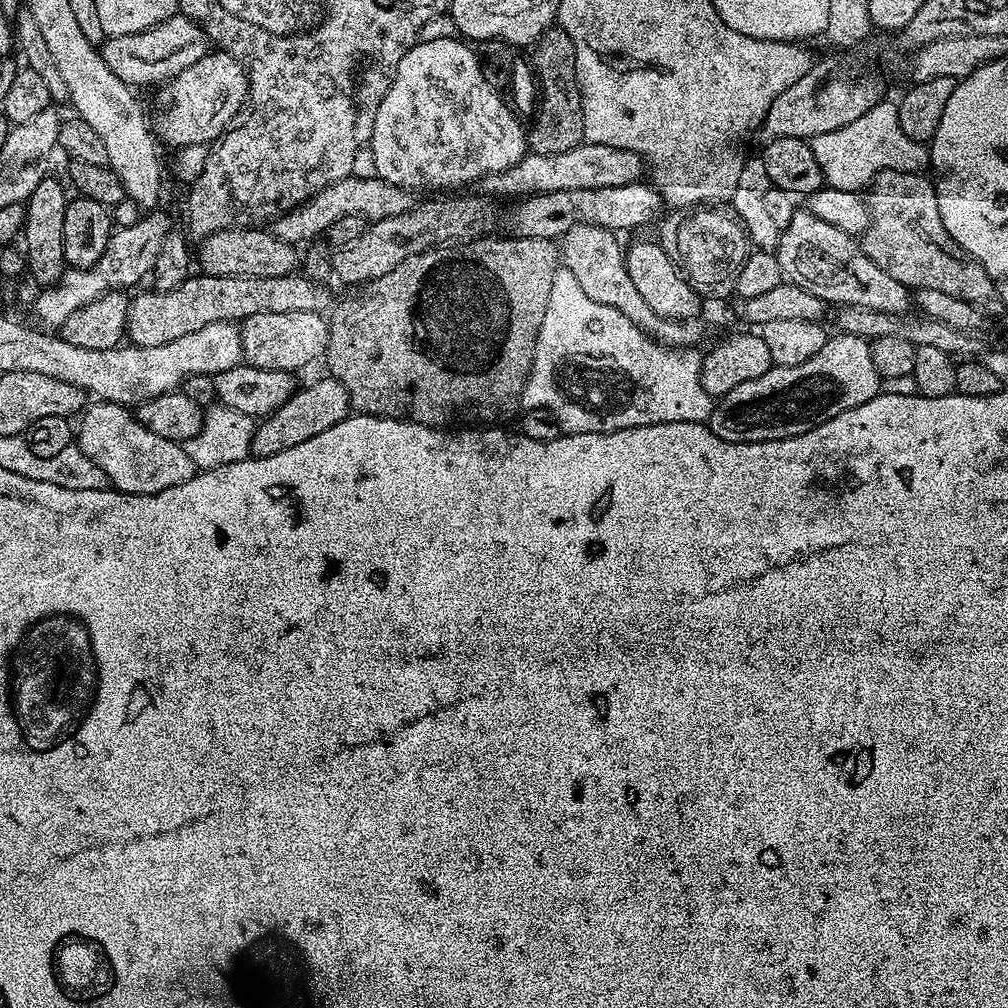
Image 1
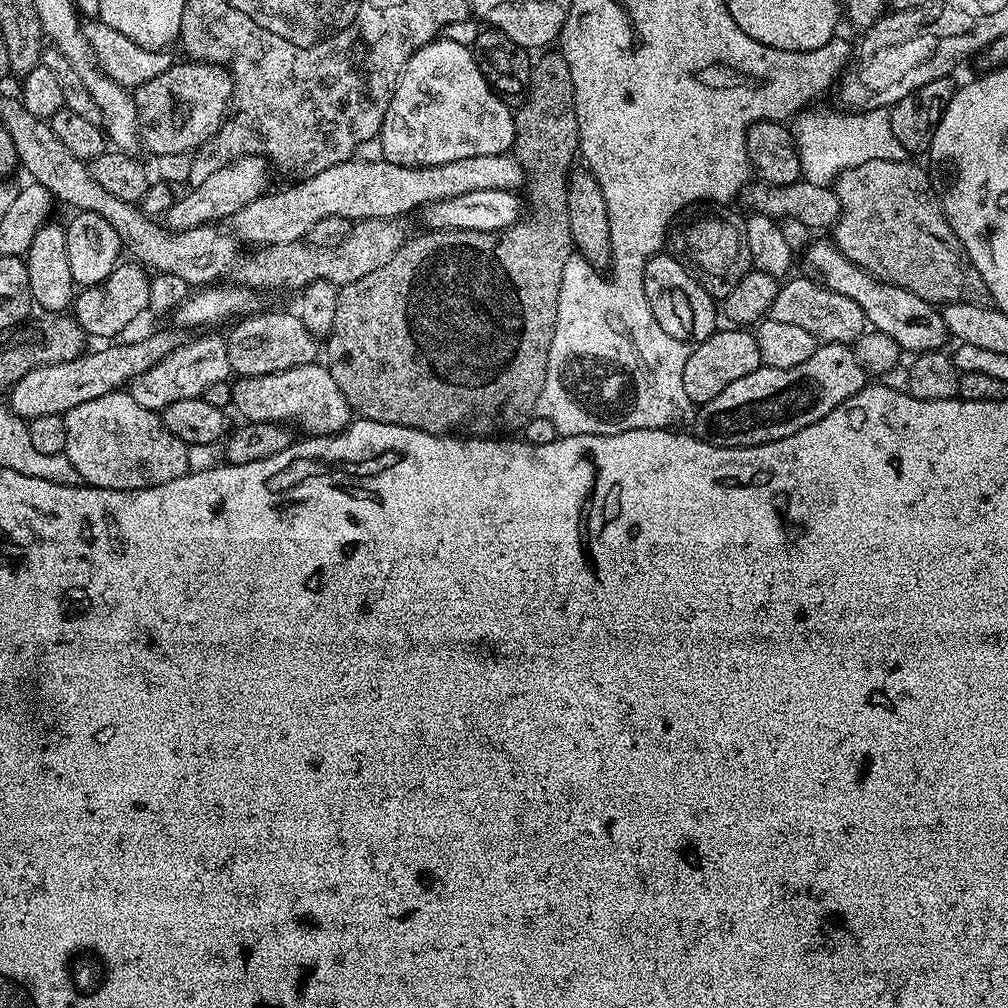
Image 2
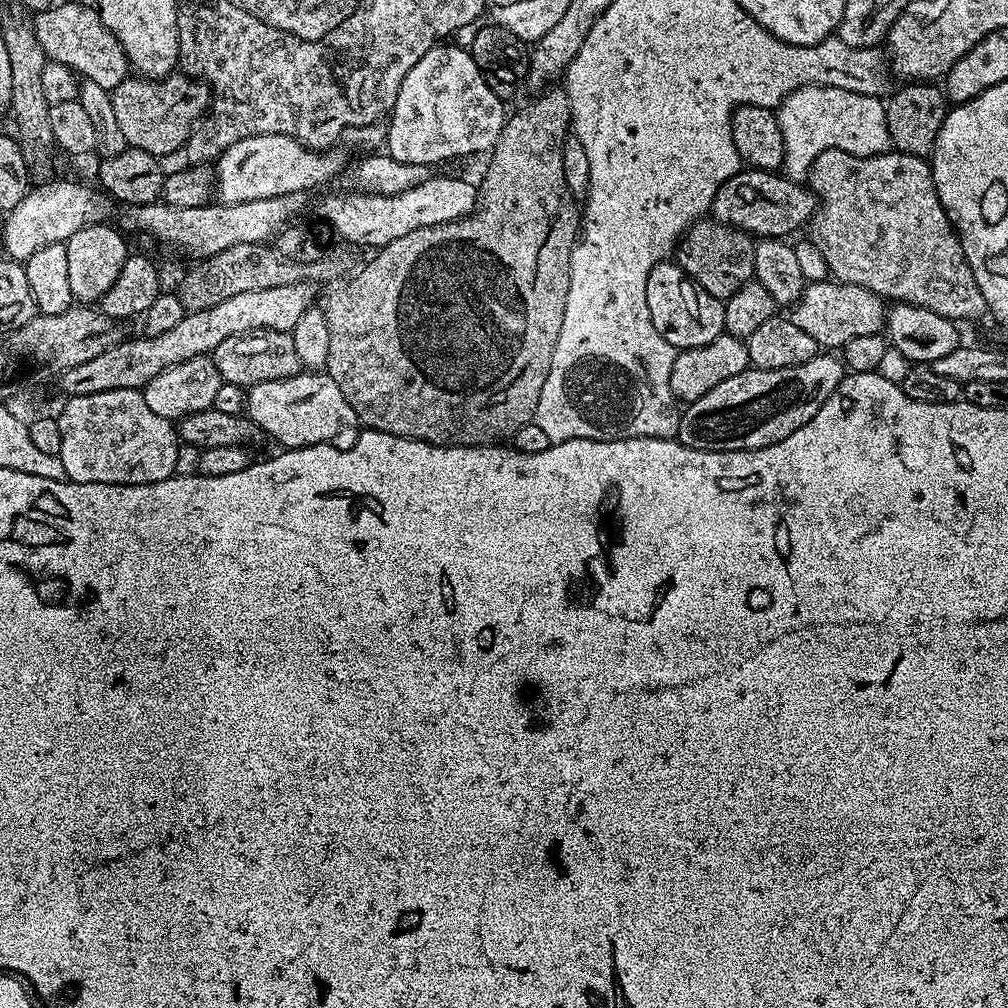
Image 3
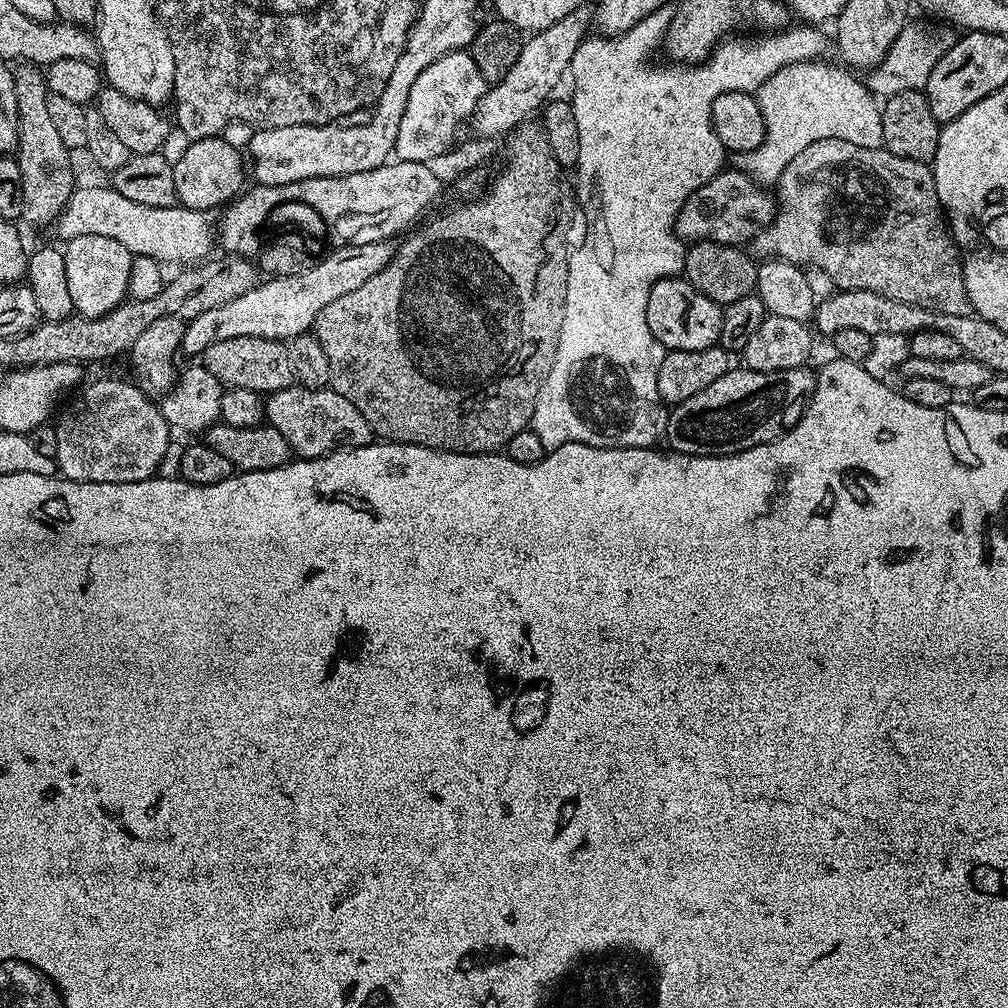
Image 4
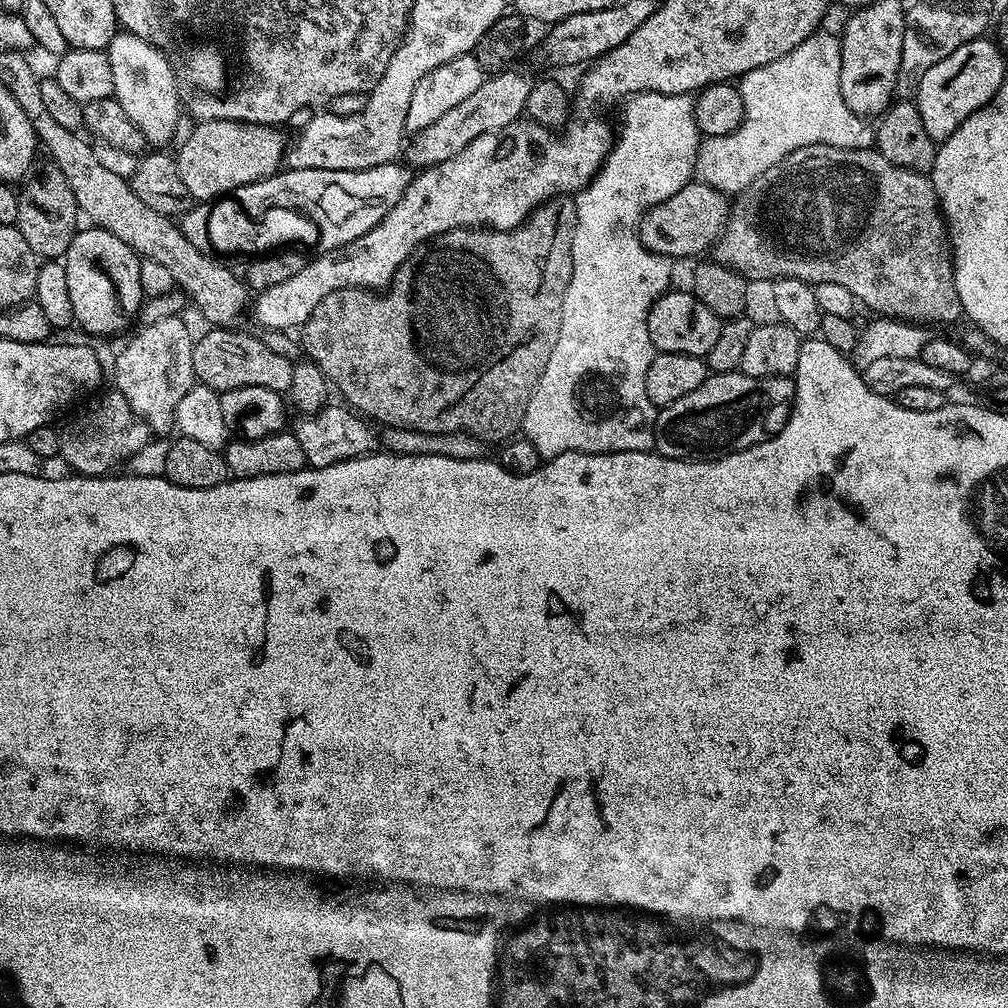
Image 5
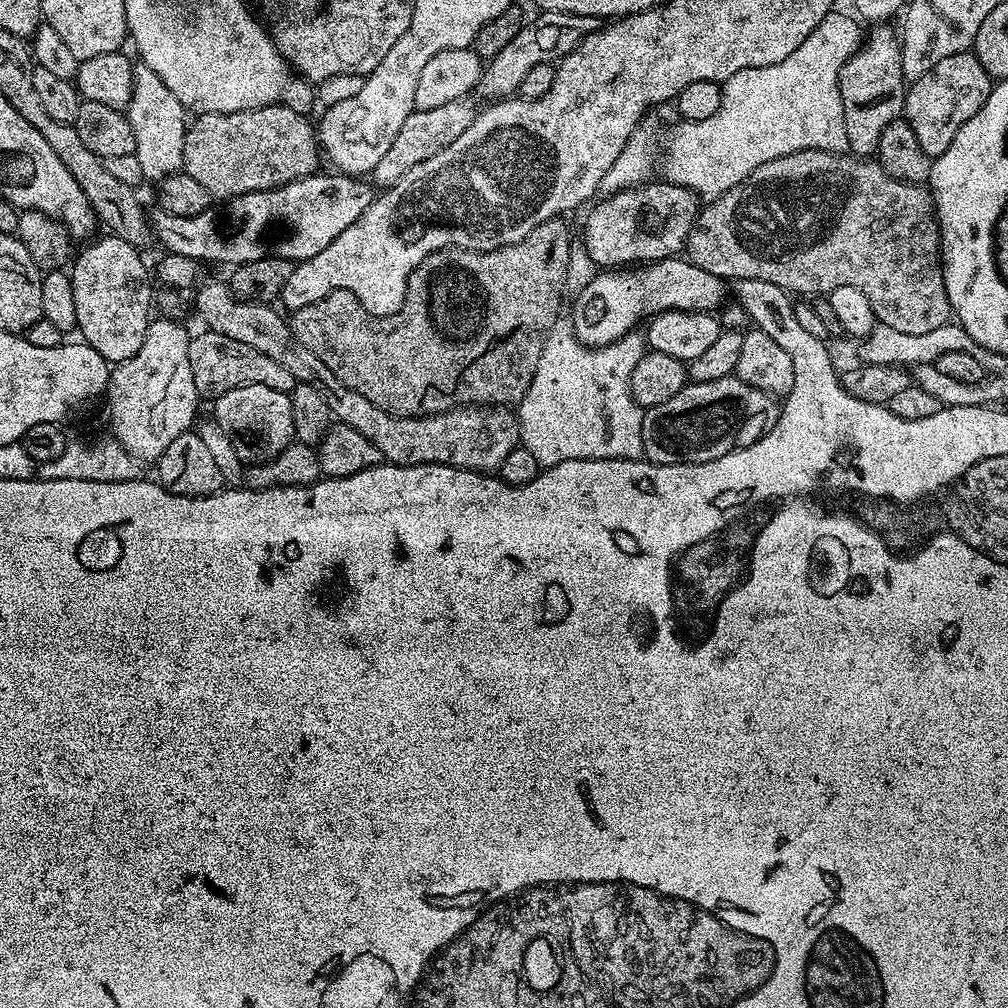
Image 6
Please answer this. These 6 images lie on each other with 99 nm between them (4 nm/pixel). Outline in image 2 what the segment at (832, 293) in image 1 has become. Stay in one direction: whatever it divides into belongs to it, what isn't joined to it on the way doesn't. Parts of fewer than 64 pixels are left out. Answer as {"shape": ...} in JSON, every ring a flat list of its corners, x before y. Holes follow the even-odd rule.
{"shape":[[813,239,806,249,807,256,809,266,817,272,815,275,818,277,819,283,838,294,846,294,846,298,854,298,854,302,858,302,858,306,862,306,865,321,875,331,890,334,890,338,894,338,894,342,898,342,898,346,905,353,935,352,943,349,945,347,944,343,949,343,950,337,948,327,944,321,944,313,937,305,918,298,918,294,910,294,910,290,902,290,902,286,894,286,886,283,885,280,877,280,865,268,860,268,854,262,850,262,850,258,846,258,846,254,842,254,842,250,831,239]]}

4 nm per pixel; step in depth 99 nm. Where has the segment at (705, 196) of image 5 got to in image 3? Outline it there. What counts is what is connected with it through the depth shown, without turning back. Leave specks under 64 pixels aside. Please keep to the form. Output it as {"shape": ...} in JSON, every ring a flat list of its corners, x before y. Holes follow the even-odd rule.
{"shape":[[748,166,720,187,712,199,710,216,756,238,788,238,791,232,798,231,803,224,805,227,811,221,817,207,815,194,803,183,772,170]]}

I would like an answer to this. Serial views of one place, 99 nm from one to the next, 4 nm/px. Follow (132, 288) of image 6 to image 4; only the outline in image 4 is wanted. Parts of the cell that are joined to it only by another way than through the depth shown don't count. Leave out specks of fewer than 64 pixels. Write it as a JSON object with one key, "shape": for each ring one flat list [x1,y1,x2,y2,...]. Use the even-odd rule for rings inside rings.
{"shape":[[82,234,82,238,67,241,62,251,66,262,66,283,75,315,98,318,102,314,110,314,110,310,124,303,128,296,133,255,126,250,126,246,122,246,122,242,102,238,102,234]]}

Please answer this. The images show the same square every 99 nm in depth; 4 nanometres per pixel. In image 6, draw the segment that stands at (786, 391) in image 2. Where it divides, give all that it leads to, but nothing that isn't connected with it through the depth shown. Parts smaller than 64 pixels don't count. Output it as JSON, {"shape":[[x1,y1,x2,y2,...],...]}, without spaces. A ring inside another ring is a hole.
{"shape":[[734,374,718,382,687,383,670,402,647,409,642,418,644,456,654,464,701,464,722,458,736,448,745,448,759,440,780,416,781,405,768,393,739,380]]}

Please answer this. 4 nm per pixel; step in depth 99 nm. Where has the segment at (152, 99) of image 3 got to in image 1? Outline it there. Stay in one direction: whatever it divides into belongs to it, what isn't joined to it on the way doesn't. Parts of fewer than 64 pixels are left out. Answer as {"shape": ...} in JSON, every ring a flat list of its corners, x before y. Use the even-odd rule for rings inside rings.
{"shape":[[212,50,208,55,198,58,194,66,167,81,159,92,160,97,156,102,160,109,156,112,157,120,156,116,154,120,157,137,165,145,173,144,176,150,199,144,211,145,241,115,248,100,248,74,237,57,223,50]]}

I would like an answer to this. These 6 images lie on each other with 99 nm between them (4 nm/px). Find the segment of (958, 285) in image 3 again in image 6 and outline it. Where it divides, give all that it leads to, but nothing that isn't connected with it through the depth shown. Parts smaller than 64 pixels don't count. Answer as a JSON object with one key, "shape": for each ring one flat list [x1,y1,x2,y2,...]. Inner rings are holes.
{"shape":[[802,150,801,152,795,152,794,154,786,154,785,156,779,156,774,158,770,162,762,162,762,166,758,166,758,170,753,172,750,177,751,182,745,182,734,186,730,190,726,190,726,194,722,194,716,200,707,201,701,207,699,215,696,216,694,226,690,230,690,238,686,245,687,259,694,266,698,266,702,270,706,270,710,274,714,274,719,280,725,282,735,282,738,280,757,280,758,282,774,282,774,286,778,286,783,292,789,294,797,294,801,292,804,296,812,296,811,298,819,297,821,294,827,294,838,290,838,286,854,286,858,290,862,290,862,294,866,294,866,298,870,298,870,306,874,310,876,319,879,322,885,323,886,326,890,326,891,329,900,331,900,333,907,334,925,334,930,330,935,330,938,326,949,323,953,319,952,307,950,306,950,298,946,294,946,284,944,282,944,271,940,265,940,223,936,220,936,206,932,203,932,193,927,187,918,184,907,184,902,182,898,178,890,178,890,174,886,174,886,170,882,170,882,166,875,159,872,158,857,158,851,154,841,154,839,152,823,152,822,150]]}

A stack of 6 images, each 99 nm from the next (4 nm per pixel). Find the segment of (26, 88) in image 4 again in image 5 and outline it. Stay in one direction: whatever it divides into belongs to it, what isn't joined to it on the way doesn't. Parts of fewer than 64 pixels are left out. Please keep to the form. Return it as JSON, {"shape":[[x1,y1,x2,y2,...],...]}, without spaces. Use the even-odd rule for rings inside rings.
{"shape":[[51,162,45,164,40,173,37,171,23,181,24,189,22,187,19,189,18,218,15,226,41,261,56,262,64,257,70,242,76,237,78,209,74,190,70,190,70,182,66,182,62,170,58,170]]}

